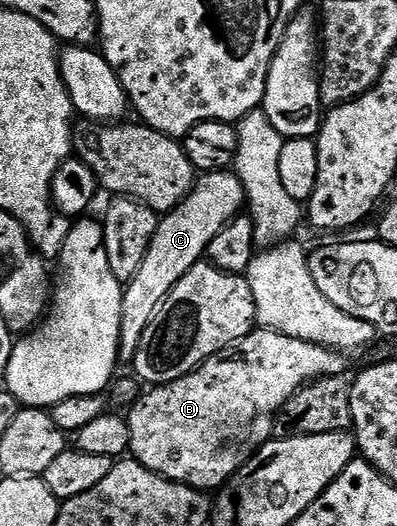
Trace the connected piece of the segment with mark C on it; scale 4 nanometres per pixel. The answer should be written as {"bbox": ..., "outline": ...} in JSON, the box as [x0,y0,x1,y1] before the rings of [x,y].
{"bbox":[120,170,244,361],"outline":[[[231,170],[208,172],[200,175],[191,193],[172,212],[160,219],[157,234],[153,234],[153,242],[149,246],[149,254],[145,254],[145,262],[141,262],[141,270],[137,270],[137,278],[133,278],[123,289],[120,361],[134,361],[135,351],[139,348],[145,330],[155,321],[155,313],[167,301],[173,286],[177,286],[187,271],[206,257],[209,242],[213,242],[223,227],[240,215],[244,208],[243,177]]]}

